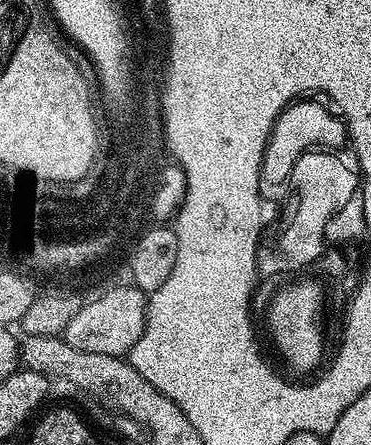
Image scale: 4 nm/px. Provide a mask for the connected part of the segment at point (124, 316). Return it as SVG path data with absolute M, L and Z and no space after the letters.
M127 285L122 290L114 291L106 299L99 301L89 298L73 313L73 321L64 329L62 338L73 349L81 349L85 353L105 353L106 355L126 356L137 345L147 320L148 296L140 292L134 285Z

